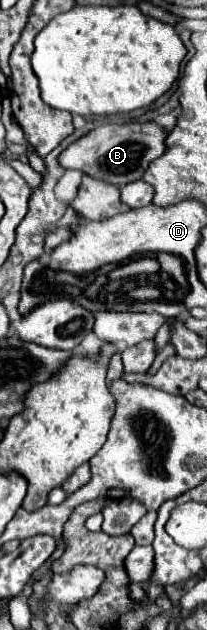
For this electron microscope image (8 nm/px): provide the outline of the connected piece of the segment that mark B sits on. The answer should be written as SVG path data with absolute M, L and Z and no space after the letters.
M153 121L143 125L141 123L101 125L89 131L85 137L75 141L73 145L69 145L59 157L59 163L65 169L79 169L87 175L95 175L97 179L123 187L127 183L139 181L143 173L147 171L149 163L167 151L165 137L167 137L165 129Z

